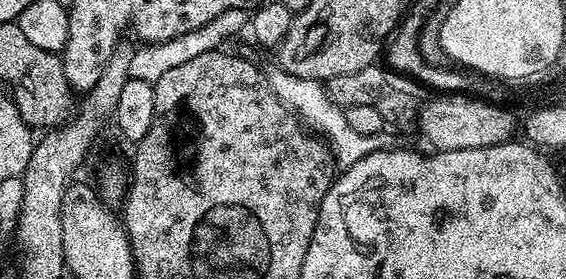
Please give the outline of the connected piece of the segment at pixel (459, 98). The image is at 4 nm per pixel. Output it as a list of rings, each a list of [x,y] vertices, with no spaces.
[[[449,93],[447,96],[434,96],[423,103],[418,111],[418,127],[420,134],[429,142],[433,151],[437,150],[465,150],[466,148],[490,148],[494,144],[502,144],[513,137],[512,129],[517,129],[518,118],[508,110],[503,110],[503,105],[495,101],[487,101],[483,97],[469,96],[467,93]]]

